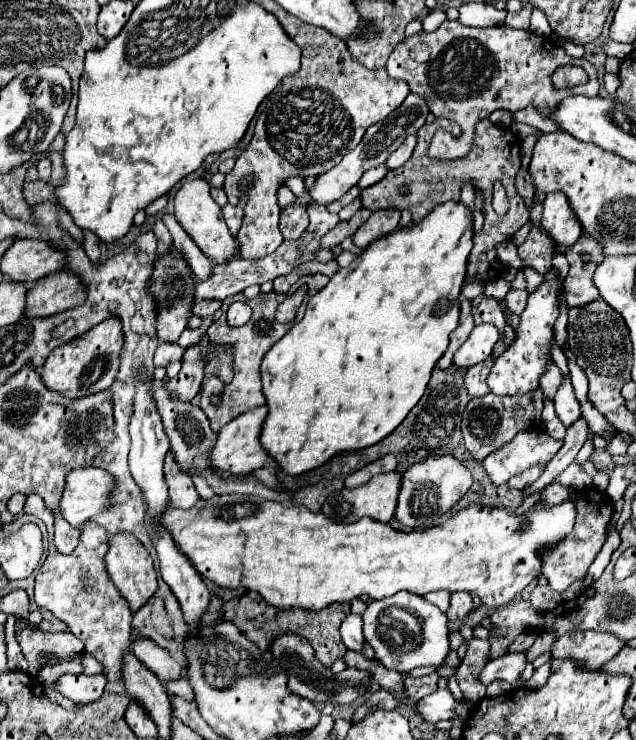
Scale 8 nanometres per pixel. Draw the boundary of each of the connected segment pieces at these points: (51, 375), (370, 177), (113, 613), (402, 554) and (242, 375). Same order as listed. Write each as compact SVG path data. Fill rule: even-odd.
M107 318L99 326L91 328L87 334L73 338L73 342L65 342L63 346L57 346L49 354L45 366L39 368L45 386L61 392L67 398L81 398L107 390L119 372L121 350L125 342L125 334L121 326L123 324L119 322L119 318Z
M377 166L377 168L371 168L371 170L367 170L367 172L363 174L363 178L359 180L357 188L359 188L359 190L365 190L367 186L373 186L375 182L379 182L379 180L381 180L385 174L387 174L387 168L385 168L385 166Z
M27 496L25 514L33 514L41 518L49 530L49 556L43 562L37 578L35 578L35 602L51 610L59 620L67 624L67 628L85 644L85 650L103 664L103 674L107 682L123 680L123 662L125 656L131 654L131 618L133 612L127 606L127 600L115 590L111 584L103 556L107 552L107 532L103 526L91 522L83 524L83 536L79 538L77 548L71 554L61 554L53 544L53 512L45 506L39 496Z
M571 486L569 496L561 504L541 504L523 514L517 514L509 508L475 504L457 510L441 526L411 532L395 530L389 524L375 522L371 518L343 524L327 518L323 512L315 514L307 506L285 506L245 494L221 494L213 500L199 502L199 506L189 512L169 508L165 522L177 546L189 556L201 576L209 578L217 586L243 586L247 590L255 590L265 598L267 604L277 608L321 610L333 602L351 602L357 596L379 600L393 596L399 590L419 596L431 590L465 590L477 596L487 608L499 608L519 596L525 586L529 586L541 574L541 554L545 548L557 546L557 542L561 542L563 536L573 530L577 518L575 496L577 490Z
M269 292L269 294L259 294L255 298L245 298L243 294L237 294L233 298L225 298L223 300L223 306L221 306L221 318L217 322L213 322L209 328L207 328L207 334L209 338L215 342L215 344L231 344L233 350L235 350L235 364L233 364L233 370L235 370L235 376L233 376L233 382L225 388L219 384L217 388L217 380L215 378L209 378L203 386L201 386L201 410L207 414L209 422L211 422L211 428L215 432L219 432L229 420L237 418L239 414L247 412L247 410L253 410L257 406L263 406L265 404L265 398L263 398L263 390L261 390L261 358L263 354L271 348L273 342L277 342L291 326L289 324L277 324L275 322L275 310L277 306L287 298L287 294L275 294L275 292ZM233 302L247 302L251 308L253 308L253 316L247 324L235 328L235 326L229 326L227 324L227 308L229 304ZM215 392L219 392L221 396L221 402L219 404L213 404L211 398L215 396Z

